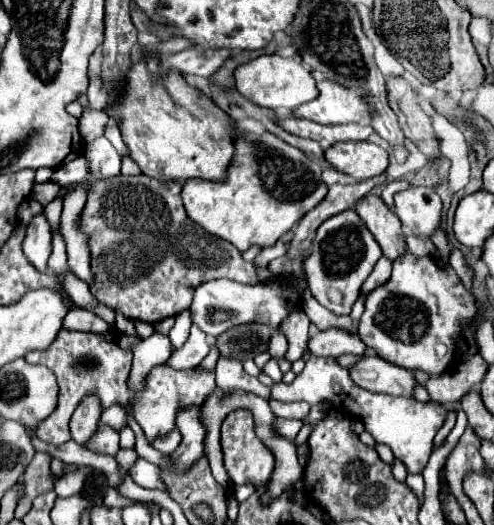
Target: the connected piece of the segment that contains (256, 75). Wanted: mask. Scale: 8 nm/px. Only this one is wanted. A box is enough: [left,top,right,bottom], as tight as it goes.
[235,55,319,111]

